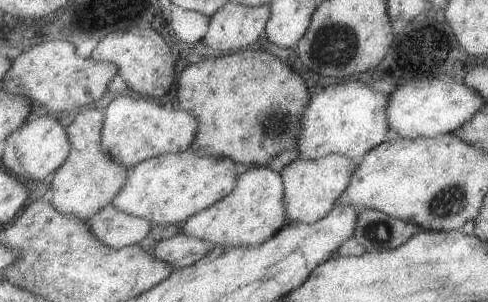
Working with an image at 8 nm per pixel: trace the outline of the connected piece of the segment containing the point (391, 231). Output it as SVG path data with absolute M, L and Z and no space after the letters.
M357 209L358 221L353 239L367 253L386 252L423 231L422 227L390 218L377 210Z

